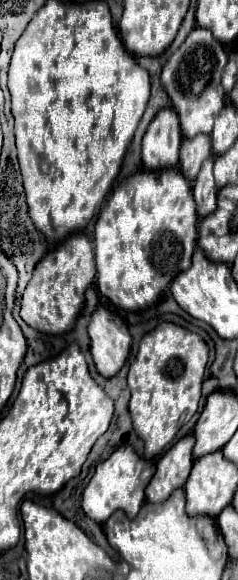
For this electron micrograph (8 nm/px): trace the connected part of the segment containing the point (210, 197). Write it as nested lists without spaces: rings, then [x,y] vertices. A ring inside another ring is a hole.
[[[208,157],[192,187],[200,217],[206,217],[216,209],[216,185],[214,185],[214,177],[212,177],[212,165],[214,165],[214,159]]]

